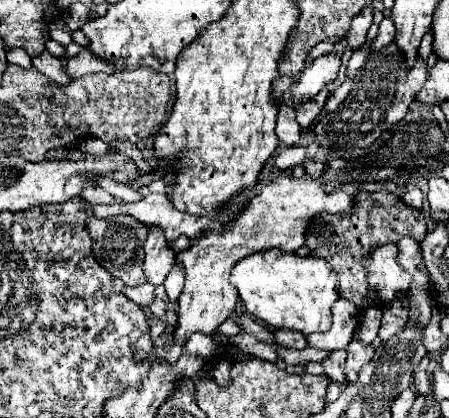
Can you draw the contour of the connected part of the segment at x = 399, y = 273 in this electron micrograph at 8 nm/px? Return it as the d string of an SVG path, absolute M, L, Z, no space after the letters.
M383 244L373 248L363 258L363 268L367 270L369 280L369 296L361 304L357 304L357 312L367 310L369 306L385 308L407 294L411 276L397 262L397 254L397 244Z

